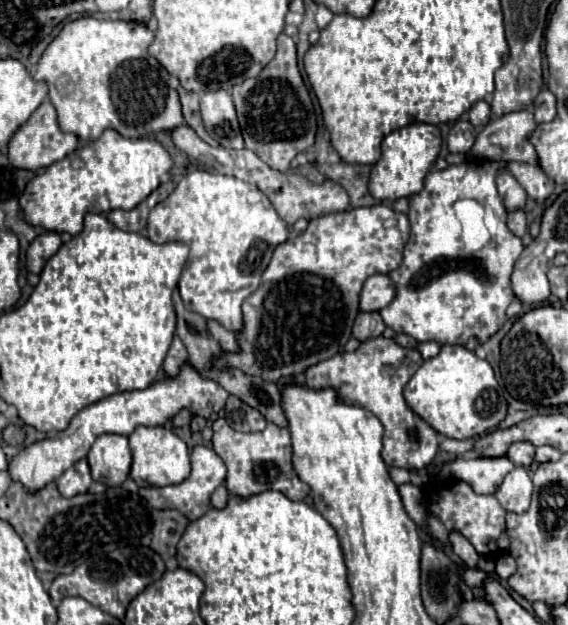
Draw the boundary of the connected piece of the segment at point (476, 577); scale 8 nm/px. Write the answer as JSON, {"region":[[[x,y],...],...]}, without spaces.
{"region":[[[468,568],[468,570],[464,572],[464,582],[466,582],[468,586],[482,586],[486,578],[488,578],[488,574],[484,574],[484,572],[480,572],[480,570]]]}

